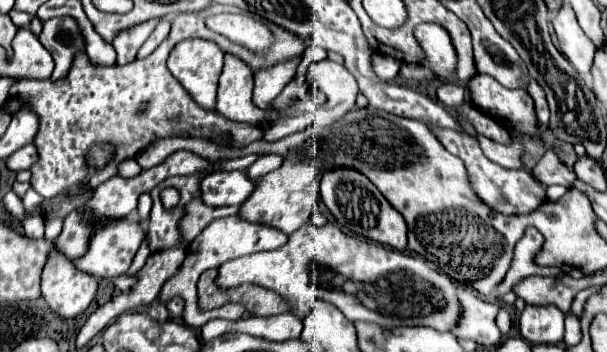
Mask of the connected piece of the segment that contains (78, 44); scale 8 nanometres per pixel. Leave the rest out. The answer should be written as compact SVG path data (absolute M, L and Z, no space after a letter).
M71 16L65 18L51 18L43 22L43 32L39 42L53 54L57 70L53 70L51 80L63 80L69 74L73 64L73 56L85 50L85 38L77 28L77 20Z

